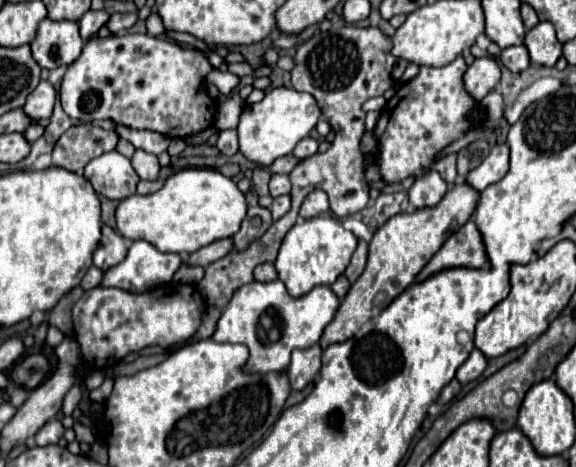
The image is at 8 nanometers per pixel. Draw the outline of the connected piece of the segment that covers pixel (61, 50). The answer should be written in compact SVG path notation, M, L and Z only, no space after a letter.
M44 19L32 41L32 57L42 69L56 69L76 61L84 47L76 21Z

